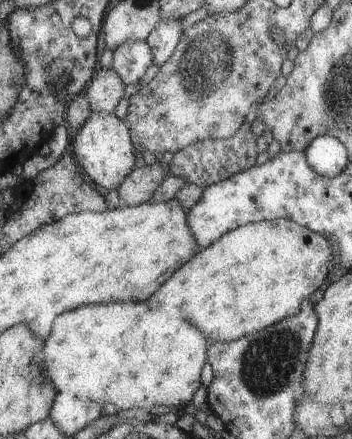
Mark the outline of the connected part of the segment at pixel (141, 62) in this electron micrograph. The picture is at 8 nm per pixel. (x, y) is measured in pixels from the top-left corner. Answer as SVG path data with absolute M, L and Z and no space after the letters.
M128 40L113 51L113 62L111 63L111 67L121 75L126 85L136 84L152 64L153 57L146 40Z

